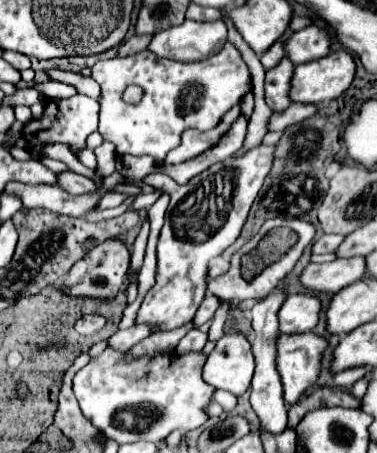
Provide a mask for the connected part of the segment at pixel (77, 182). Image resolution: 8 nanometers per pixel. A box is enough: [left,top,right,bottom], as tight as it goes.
[58,170,96,194]

